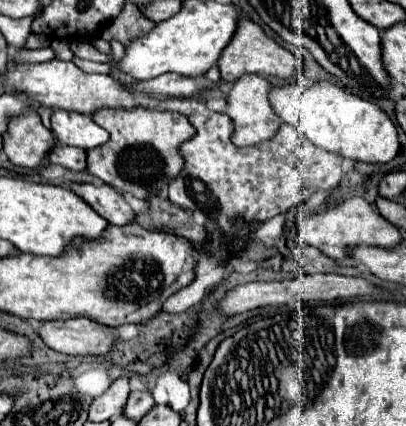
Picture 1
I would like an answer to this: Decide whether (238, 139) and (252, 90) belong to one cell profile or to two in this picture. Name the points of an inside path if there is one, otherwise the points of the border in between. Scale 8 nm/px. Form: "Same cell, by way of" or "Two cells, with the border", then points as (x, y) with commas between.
Same cell, by way of (239, 137)

